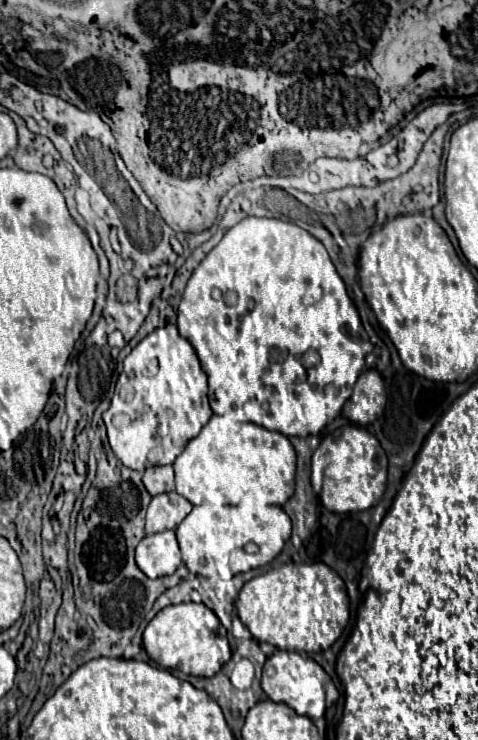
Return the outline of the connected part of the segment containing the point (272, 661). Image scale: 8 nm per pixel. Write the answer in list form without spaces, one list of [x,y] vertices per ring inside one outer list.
[[[275,652],[263,666],[261,688],[273,702],[283,702],[301,716],[319,720],[325,714],[325,685],[329,682],[331,677],[309,656],[299,652]]]

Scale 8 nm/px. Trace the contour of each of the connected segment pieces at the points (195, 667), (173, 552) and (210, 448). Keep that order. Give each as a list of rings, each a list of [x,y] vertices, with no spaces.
[[[205,604],[167,606],[147,624],[142,635],[145,652],[167,670],[181,670],[193,676],[215,676],[231,660],[227,630]]]
[[[165,530],[159,534],[145,536],[137,546],[135,560],[141,572],[149,578],[171,576],[181,564],[181,554],[179,554],[175,532]]]
[[[235,406],[225,414],[213,412],[201,434],[177,456],[173,462],[175,486],[177,494],[195,506],[207,502],[215,510],[221,506],[239,506],[257,512],[267,506],[283,506],[293,496],[296,460],[296,451],[287,436],[249,422],[245,412]]]

